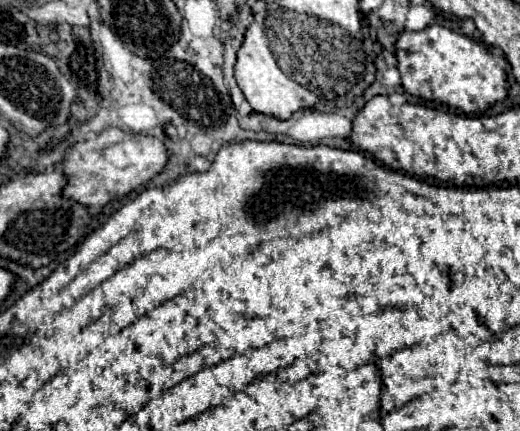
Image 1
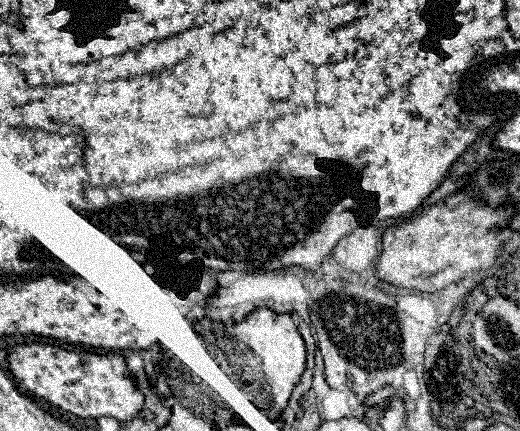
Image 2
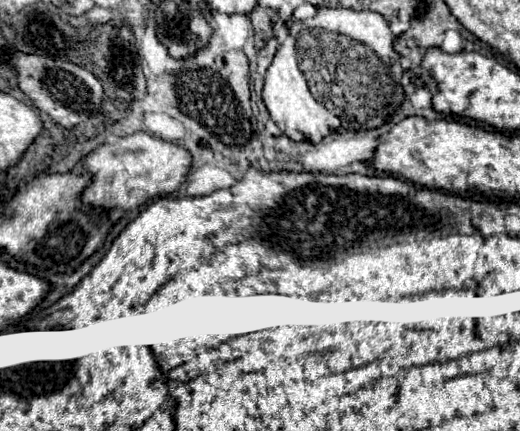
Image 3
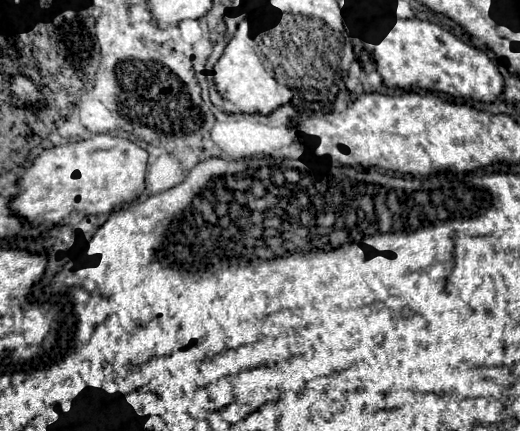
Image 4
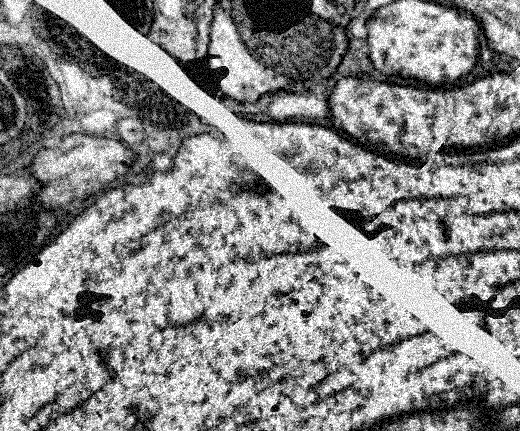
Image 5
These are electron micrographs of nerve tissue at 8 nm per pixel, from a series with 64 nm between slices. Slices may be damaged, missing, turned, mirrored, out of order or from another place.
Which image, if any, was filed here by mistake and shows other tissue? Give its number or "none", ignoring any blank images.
none

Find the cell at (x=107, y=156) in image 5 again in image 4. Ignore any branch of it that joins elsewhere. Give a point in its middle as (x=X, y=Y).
(x=93, y=177)

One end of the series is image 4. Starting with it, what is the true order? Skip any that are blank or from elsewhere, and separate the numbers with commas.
4, 2, 3, 1, 5

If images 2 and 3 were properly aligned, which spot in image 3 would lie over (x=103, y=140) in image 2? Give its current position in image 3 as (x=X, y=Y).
(x=453, y=322)

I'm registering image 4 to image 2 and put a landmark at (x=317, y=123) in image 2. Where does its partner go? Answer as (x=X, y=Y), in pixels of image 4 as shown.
(x=203, y=302)

